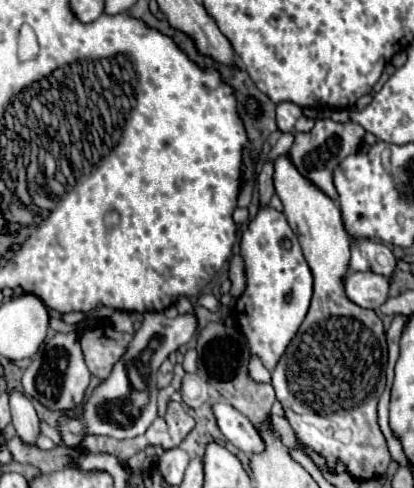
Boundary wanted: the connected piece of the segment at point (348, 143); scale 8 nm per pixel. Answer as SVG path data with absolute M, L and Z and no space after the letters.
M317 119L315 129L311 133L295 133L295 141L289 149L289 159L297 167L297 171L311 181L317 189L321 189L327 197L337 203L337 191L333 185L333 169L347 157L359 151L365 137L365 129L357 123L337 123L333 119Z

